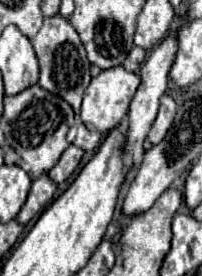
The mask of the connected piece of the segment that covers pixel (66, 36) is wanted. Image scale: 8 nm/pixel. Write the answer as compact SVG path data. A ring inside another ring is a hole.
M61 16L45 18L41 30L35 34L35 38L31 38L31 42L35 46L39 68L41 68L39 86L49 92L57 92L63 100L67 100L73 106L75 112L79 112L81 98L83 98L85 88L89 86L91 76L89 76L89 60L85 56L85 48L75 28Z

